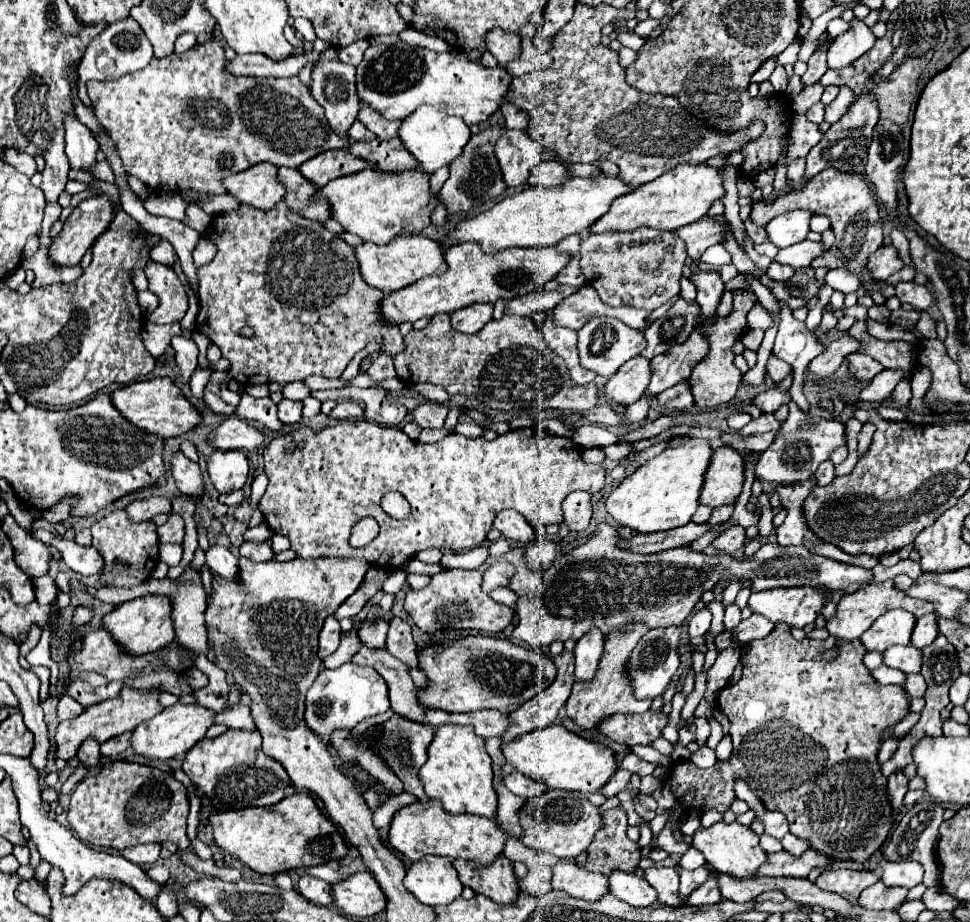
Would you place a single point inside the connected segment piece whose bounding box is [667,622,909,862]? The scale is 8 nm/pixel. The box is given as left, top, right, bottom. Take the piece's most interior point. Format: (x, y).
(786, 694)

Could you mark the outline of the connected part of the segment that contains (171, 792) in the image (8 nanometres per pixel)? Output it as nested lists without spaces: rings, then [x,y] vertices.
[[[107,762],[99,774],[83,778],[71,794],[67,820],[73,832],[95,846],[129,848],[147,842],[173,842],[177,848],[187,848],[187,814],[189,798],[185,786],[171,772],[141,766],[135,762]]]

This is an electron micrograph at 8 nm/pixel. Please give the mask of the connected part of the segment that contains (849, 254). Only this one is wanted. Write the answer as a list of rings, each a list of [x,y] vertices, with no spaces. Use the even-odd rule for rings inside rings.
[[[827,168],[823,172],[819,172],[817,176],[813,176],[805,190],[799,192],[789,192],[779,196],[777,200],[773,200],[771,204],[765,204],[763,200],[753,200],[751,202],[751,222],[757,226],[765,226],[771,218],[791,212],[791,210],[811,210],[813,214],[825,214],[831,220],[831,230],[835,232],[835,244],[821,256],[817,258],[811,266],[813,268],[847,268],[851,274],[861,278],[863,290],[869,292],[879,292],[885,298],[891,298],[895,294],[895,288],[891,284],[885,284],[881,280],[875,280],[873,274],[869,274],[869,268],[865,266],[865,262],[869,260],[869,256],[883,244],[883,228],[881,228],[881,218],[879,218],[879,202],[873,196],[873,192],[869,190],[863,174],[855,174],[855,172],[839,172],[835,168]]]

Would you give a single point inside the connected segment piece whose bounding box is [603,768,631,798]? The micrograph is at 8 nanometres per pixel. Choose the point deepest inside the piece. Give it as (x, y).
(619, 780)

